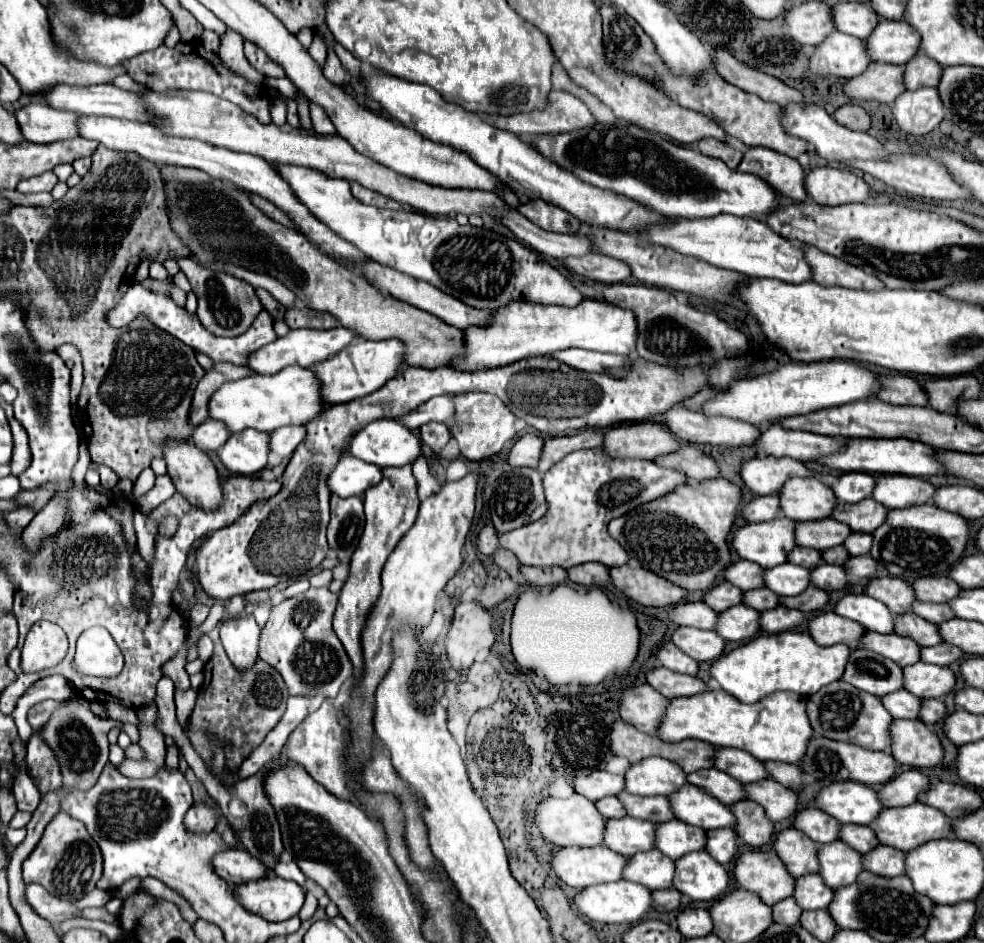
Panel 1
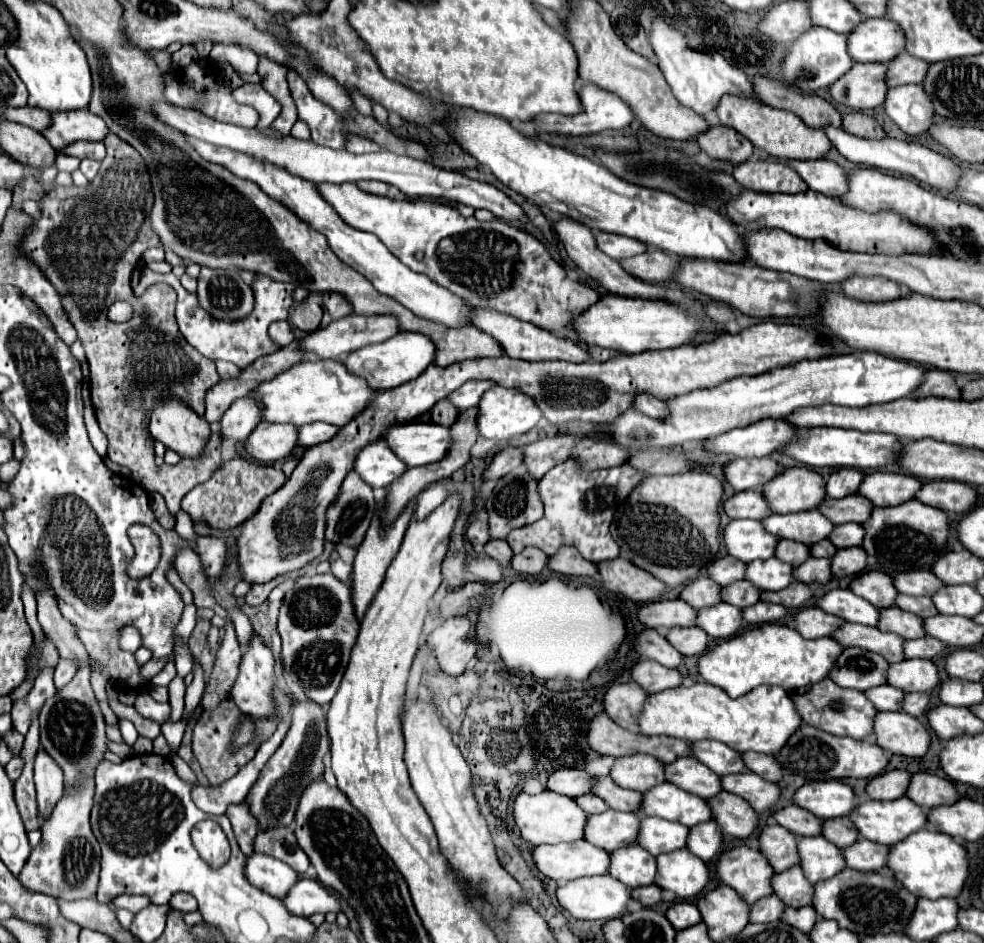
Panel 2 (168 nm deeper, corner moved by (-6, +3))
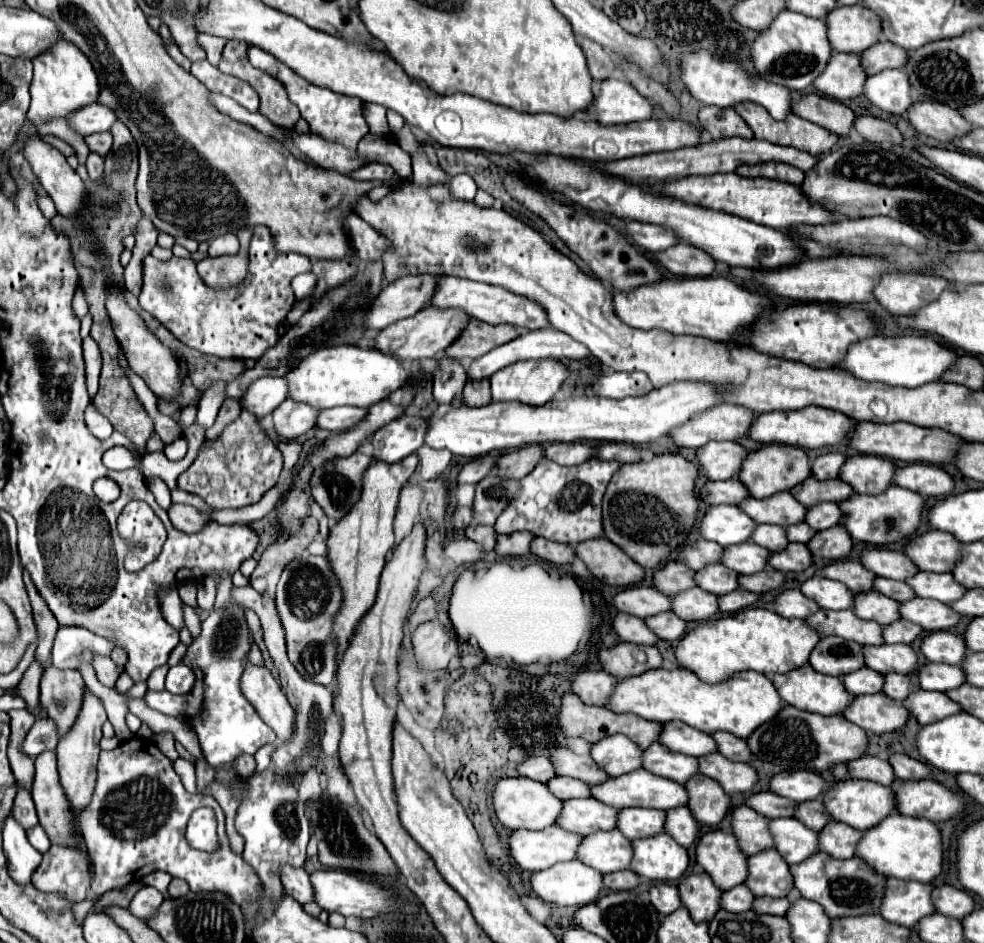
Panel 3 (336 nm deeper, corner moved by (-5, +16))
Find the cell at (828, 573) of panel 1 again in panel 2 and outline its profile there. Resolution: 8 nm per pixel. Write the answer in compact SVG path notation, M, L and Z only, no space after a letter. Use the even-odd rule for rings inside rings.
M809 557L803 565L799 565L795 569L795 579L797 581L803 581L807 585L811 585L811 583L827 583L831 579L829 559Z

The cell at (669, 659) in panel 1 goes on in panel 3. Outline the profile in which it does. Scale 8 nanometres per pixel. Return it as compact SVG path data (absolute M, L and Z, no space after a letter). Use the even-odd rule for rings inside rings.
M618 614L614 620L614 630L624 642L634 642L634 644L644 644L644 646L656 646L658 636L644 624L642 618L632 616L632 614Z

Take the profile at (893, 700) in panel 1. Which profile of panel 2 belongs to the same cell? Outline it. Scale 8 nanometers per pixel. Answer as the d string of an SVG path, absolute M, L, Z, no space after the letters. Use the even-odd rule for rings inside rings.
M879 685L871 691L865 691L867 699L875 705L877 711L899 711L903 705L903 691L891 685Z

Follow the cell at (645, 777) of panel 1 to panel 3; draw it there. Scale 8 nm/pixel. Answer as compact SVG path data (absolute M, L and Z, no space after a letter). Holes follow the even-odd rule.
M608 736L592 746L592 758L610 776L622 776L642 768L642 748L628 736Z

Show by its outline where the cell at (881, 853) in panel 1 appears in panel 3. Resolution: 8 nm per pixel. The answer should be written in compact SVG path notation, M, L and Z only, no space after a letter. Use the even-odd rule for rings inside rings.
M832 820L822 832L820 832L820 844L822 852L834 856L834 858L854 858L856 846L862 838L862 832L856 828L850 828L842 822Z

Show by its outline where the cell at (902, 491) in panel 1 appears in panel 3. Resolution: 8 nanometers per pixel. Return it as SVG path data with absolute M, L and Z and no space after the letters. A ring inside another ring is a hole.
M854 454L846 460L840 480L850 484L856 494L882 494L888 486L892 486L894 474L894 462L880 456Z

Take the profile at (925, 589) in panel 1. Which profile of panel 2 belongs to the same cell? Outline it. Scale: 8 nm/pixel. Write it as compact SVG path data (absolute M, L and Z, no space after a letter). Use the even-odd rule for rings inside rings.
M911 569L907 573L893 573L891 579L895 589L905 595L931 597L939 587L943 587L943 583L931 571L921 571L921 569Z

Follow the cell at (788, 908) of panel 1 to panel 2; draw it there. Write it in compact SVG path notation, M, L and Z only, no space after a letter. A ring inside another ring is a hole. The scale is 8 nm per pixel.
M763 897L763 901L755 901L751 905L751 923L769 923L779 921L785 905L775 897Z

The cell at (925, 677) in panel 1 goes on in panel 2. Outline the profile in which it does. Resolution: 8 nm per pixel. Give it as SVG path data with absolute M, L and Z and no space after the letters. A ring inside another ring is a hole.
M905 659L887 669L887 683L909 693L909 691L931 691L939 685L937 665L929 659Z

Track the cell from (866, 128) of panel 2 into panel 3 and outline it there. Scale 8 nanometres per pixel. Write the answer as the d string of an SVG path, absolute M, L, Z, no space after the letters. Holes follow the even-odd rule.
M858 116L854 120L854 128L858 134L870 142L892 142L892 144L902 144L902 134L898 132L896 126L882 118L874 116Z

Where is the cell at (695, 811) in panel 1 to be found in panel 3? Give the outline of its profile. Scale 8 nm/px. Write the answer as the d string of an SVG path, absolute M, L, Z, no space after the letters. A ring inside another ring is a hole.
M640 768L638 772L630 772L626 776L618 776L618 778L610 778L604 784L598 786L590 786L590 790L594 792L594 798L602 800L604 804L610 804L614 808L632 808L632 806L642 806L642 808L658 808L658 810L670 810L670 808L678 808L678 806L686 806L688 804L688 790L674 782L674 780L666 780L662 776L656 776L644 768Z

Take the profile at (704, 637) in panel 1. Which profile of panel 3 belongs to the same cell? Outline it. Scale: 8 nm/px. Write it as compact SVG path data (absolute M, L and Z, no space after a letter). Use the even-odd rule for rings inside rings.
M674 612L650 616L650 618L646 618L646 624L662 640L682 640L682 636L686 636L686 632L688 632L688 622L686 620L680 620Z

